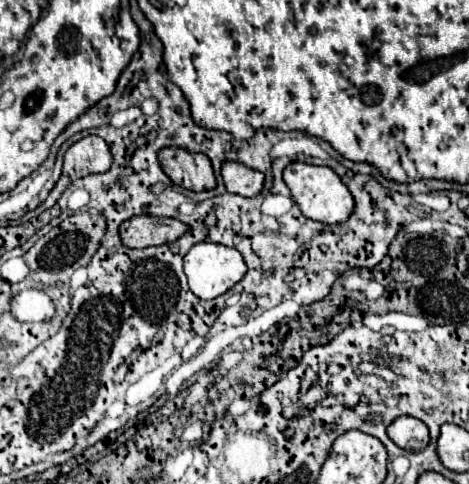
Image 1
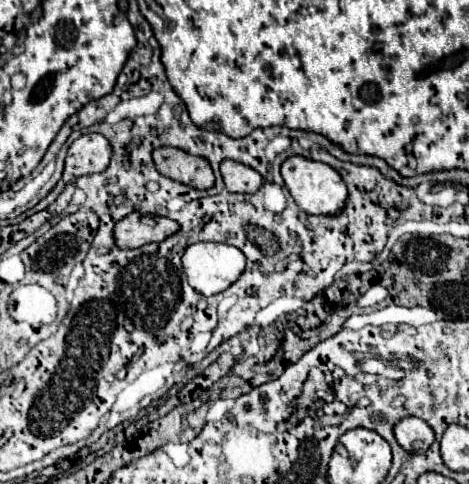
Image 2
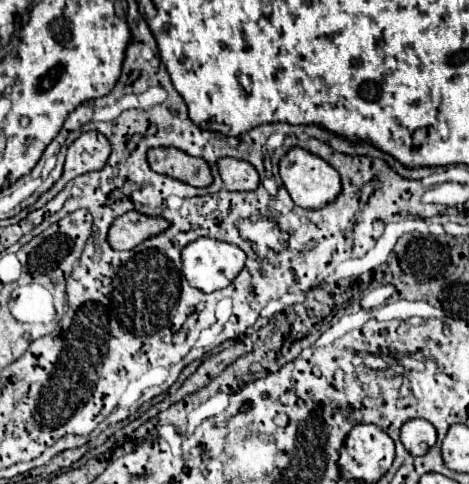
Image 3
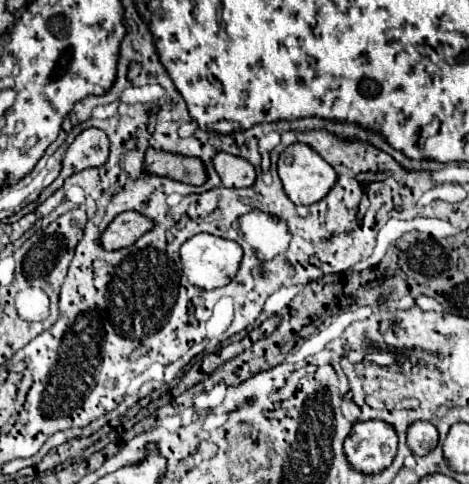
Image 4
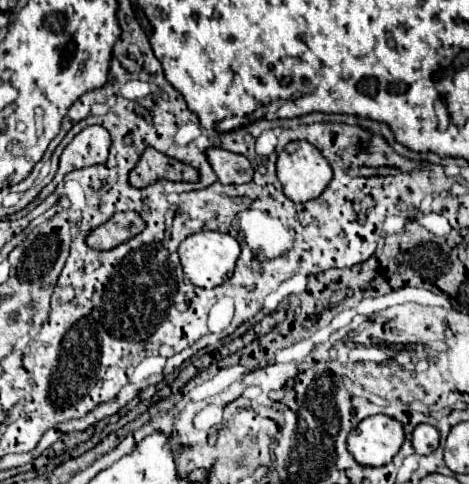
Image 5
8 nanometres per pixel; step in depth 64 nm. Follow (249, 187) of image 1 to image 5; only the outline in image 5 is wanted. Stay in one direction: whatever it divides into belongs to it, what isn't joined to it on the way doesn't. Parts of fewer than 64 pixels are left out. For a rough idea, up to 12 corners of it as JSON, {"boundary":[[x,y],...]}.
{"boundary":[[210,148],[208,162],[222,184],[246,184],[246,156]]}

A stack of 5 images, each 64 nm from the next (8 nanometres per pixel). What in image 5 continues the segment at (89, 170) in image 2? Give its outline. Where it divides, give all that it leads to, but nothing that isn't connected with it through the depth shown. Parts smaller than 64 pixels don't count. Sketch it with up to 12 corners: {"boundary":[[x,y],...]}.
{"boundary":[[88,126],[64,148],[54,180],[32,206],[54,192],[72,170],[108,160],[110,136],[102,126]]}

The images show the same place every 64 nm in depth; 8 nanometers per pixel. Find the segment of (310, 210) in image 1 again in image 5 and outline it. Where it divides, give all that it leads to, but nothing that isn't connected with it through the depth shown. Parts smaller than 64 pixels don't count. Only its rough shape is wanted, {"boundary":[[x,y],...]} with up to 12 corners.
{"boundary":[[306,140],[286,144],[276,170],[296,204],[318,198],[330,164]]}

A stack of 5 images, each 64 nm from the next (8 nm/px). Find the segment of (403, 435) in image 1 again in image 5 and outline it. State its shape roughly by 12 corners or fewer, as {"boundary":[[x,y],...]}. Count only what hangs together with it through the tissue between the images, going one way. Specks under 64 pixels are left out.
{"boundary":[[418,424],[412,446],[418,454],[438,448],[440,434],[430,424]]}

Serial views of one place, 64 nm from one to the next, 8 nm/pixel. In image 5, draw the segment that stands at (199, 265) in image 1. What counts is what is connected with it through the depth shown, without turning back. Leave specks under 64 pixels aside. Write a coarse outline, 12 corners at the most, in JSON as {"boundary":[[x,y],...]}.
{"boundary":[[198,232],[180,244],[184,274],[216,288],[232,276],[240,244]]}

